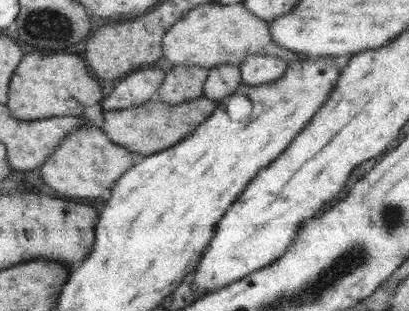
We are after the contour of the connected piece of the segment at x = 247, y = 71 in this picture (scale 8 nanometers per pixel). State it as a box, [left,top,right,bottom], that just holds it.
[239,53,288,85]

